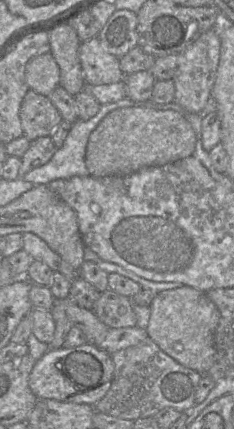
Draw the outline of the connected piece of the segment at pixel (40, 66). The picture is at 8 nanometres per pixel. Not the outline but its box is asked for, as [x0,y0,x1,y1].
[25,52,60,96]

